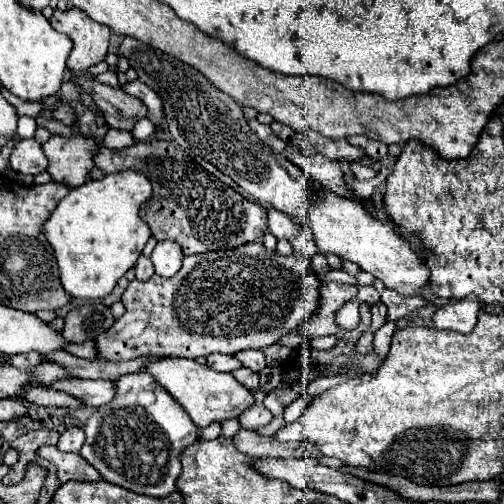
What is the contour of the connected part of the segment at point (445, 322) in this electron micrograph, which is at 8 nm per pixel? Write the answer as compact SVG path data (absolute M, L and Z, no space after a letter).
M468 296L464 300L450 300L446 306L440 306L432 314L432 328L468 334L474 328L480 310L482 306L474 296Z

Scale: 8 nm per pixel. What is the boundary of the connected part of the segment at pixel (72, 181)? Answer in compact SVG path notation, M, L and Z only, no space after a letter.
M52 136L42 150L48 156L48 174L52 176L52 182L76 188L86 182L86 176L94 166L92 152L96 150L96 140L86 136L72 136L70 140Z

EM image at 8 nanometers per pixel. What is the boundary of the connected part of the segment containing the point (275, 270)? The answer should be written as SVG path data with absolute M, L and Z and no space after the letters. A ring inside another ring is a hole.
M258 242L234 250L188 256L184 258L180 272L172 278L152 276L148 282L138 282L138 280L130 282L130 286L122 294L126 314L118 318L110 330L96 336L94 340L96 358L110 362L124 362L140 356L198 358L198 356L208 356L212 352L222 352L222 354L234 354L242 362L242 366L262 372L268 366L264 354L260 350L248 350L248 348L264 348L276 344L280 336L296 330L298 324L308 320L318 306L318 286L320 280L312 270L310 258L296 254L280 256L278 252L268 252Z

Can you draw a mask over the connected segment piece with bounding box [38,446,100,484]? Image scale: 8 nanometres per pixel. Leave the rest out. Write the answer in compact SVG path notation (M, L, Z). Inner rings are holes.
M42 446L38 448L38 456L56 466L56 476L62 484L70 480L80 480L80 482L100 480L100 474L80 454L66 454L60 452L56 446Z

